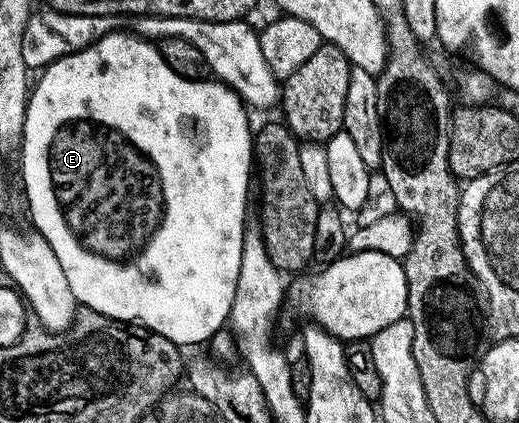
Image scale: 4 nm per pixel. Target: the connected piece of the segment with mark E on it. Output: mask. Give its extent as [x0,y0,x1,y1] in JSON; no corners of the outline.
[21,30,253,346]

